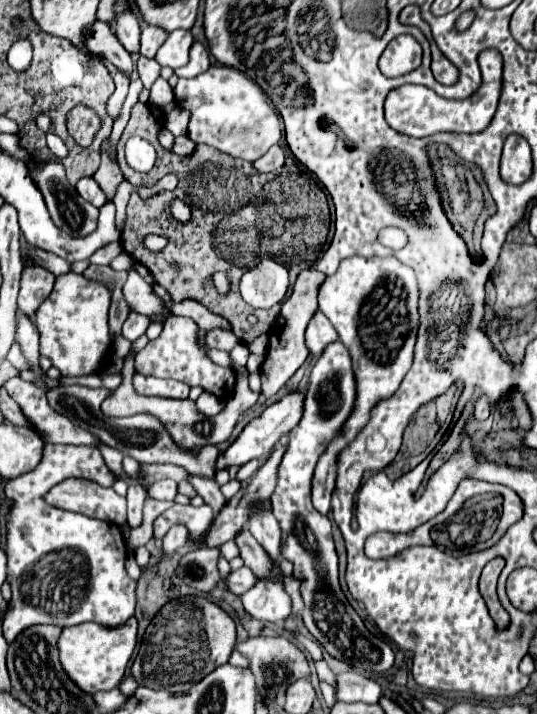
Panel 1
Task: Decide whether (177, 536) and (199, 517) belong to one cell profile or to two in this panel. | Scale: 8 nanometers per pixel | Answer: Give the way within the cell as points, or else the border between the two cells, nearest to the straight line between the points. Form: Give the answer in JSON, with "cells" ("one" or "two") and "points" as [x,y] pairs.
{"cells":"two","points":[[160,541],[165,537],[165,534],[167,534],[167,532],[174,525],[177,525],[179,523],[189,529],[190,542]]}

